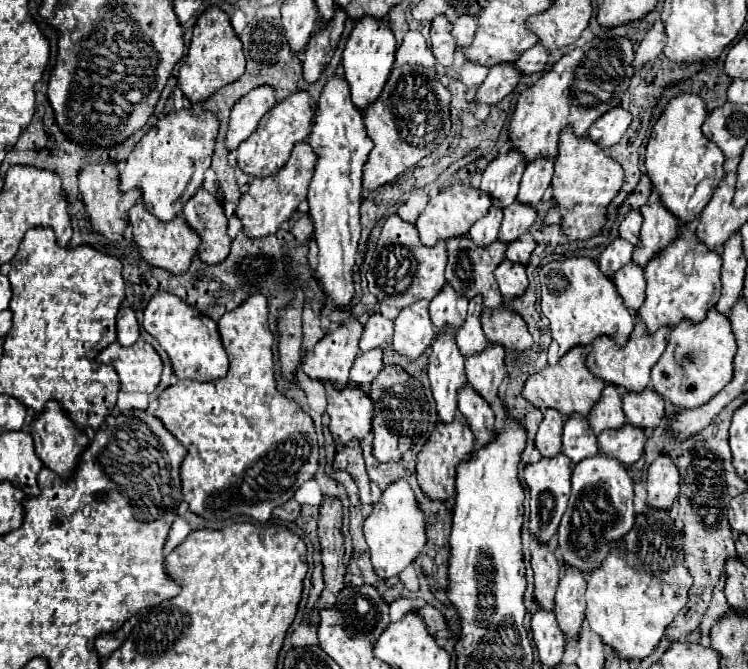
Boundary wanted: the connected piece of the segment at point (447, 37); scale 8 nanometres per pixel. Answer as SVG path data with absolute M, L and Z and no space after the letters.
M434 18L432 20L432 30L430 30L430 48L434 58L442 66L452 66L454 64L454 52L456 52L456 42L452 38L452 24L446 18Z

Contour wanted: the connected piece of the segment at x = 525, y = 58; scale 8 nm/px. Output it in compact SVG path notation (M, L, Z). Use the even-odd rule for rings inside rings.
M536 44L534 48L526 50L518 60L516 60L516 68L522 70L524 74L532 74L532 72L542 72L546 68L546 62L550 58L550 50L546 50L546 46Z

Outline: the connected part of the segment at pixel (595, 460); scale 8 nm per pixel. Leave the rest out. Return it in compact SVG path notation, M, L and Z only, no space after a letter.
M598 452L592 458L584 458L574 466L572 494L568 510L562 516L558 528L558 558L570 566L578 566L584 572L596 568L604 554L608 554L610 542L618 542L634 526L634 482L628 468L614 456Z

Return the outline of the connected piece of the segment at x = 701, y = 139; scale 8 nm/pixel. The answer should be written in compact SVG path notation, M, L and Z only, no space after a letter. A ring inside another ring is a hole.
M682 92L666 104L646 144L646 172L656 186L662 204L684 222L692 222L696 218L702 206L710 200L714 186L718 186L724 176L724 152L702 134L702 124L706 116L708 110L702 96L694 92ZM694 196L696 210L690 206Z

